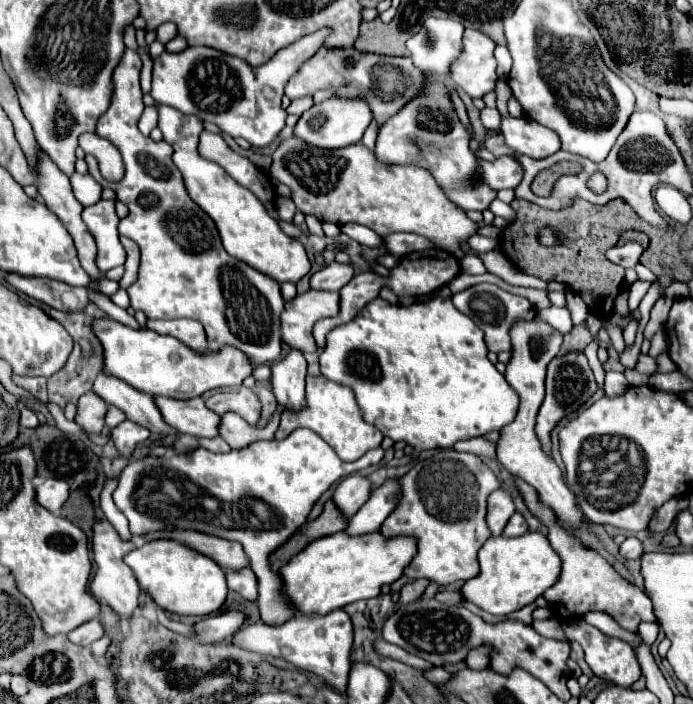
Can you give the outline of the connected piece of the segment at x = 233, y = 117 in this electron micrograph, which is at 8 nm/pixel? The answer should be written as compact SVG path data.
M326 28L304 36L304 40L282 48L272 60L258 66L256 72L248 62L214 48L188 46L176 54L164 50L154 58L150 94L158 104L172 106L184 114L194 114L204 122L212 122L232 138L246 138L254 148L268 146L286 124L282 96L288 78L300 68L300 64L304 64L304 60L308 60L308 56L320 48L326 36Z

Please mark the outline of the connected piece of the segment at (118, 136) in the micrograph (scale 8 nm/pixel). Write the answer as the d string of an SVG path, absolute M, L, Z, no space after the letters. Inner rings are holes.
M126 50L122 56L122 62L114 70L114 96L110 108L100 116L96 134L102 138L108 138L122 154L126 174L120 182L108 182L102 178L98 170L98 162L94 156L86 156L88 172L90 176L100 182L104 188L112 188L116 192L116 198L124 202L130 208L130 214L120 220L118 232L130 240L134 240L140 246L140 270L138 280L128 288L130 296L130 308L140 310L146 314L146 318L192 318L202 322L206 336L208 336L208 348L220 350L222 346L236 346L244 354L250 356L254 364L268 364L278 360L280 356L280 314L284 310L284 300L280 294L280 284L272 280L270 276L252 270L242 260L236 260L230 256L222 242L220 234L214 226L214 220L204 214L200 206L192 202L188 196L182 176L178 168L172 162L172 146L166 142L154 142L148 136L142 136L136 128L144 102L142 102L142 90L140 90L140 68L142 60L138 52Z

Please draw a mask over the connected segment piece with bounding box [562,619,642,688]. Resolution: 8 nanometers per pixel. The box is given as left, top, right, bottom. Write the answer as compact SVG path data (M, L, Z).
M576 619L566 620L562 622L562 628L568 636L570 642L578 642L584 650L584 658L586 658L586 664L590 666L590 670L594 672L594 676L606 680L606 682L612 682L616 686L624 686L624 688L630 688L638 678L640 678L640 664L636 660L636 654L634 650L620 638L610 638L606 634L602 634L598 628L578 621Z

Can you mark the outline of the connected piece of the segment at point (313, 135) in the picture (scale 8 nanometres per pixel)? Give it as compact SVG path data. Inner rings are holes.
M334 96L330 100L314 104L310 110L306 110L296 124L294 134L308 144L314 144L318 148L332 148L334 150L334 148L344 148L344 146L360 142L364 130L370 124L370 120L372 120L372 110L368 108L366 100L360 100L360 98L344 100L344 98Z

